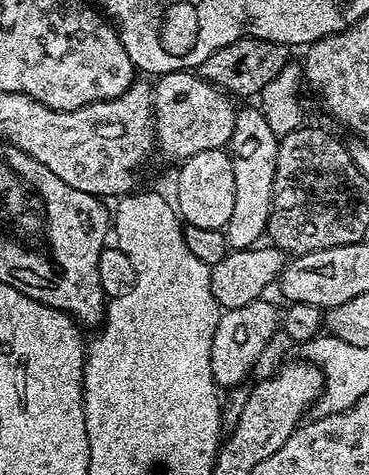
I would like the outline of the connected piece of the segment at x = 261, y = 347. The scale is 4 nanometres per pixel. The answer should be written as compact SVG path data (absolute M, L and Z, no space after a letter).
M260 300L253 304L245 304L245 308L223 310L219 315L219 323L213 332L213 346L209 359L209 373L215 380L216 387L230 388L240 385L243 378L259 362L259 357L267 350L275 330L280 329L281 314L268 300Z

